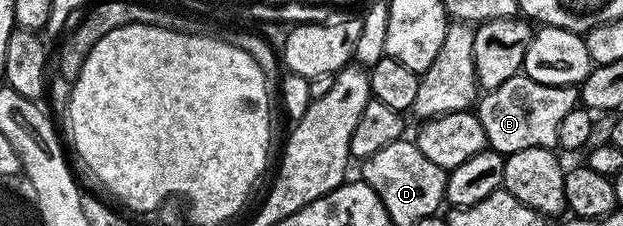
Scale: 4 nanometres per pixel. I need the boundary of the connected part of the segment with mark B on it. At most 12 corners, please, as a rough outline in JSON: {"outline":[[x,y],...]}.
{"outline":[[511,77],[480,96],[488,146],[557,147],[579,89]]}

